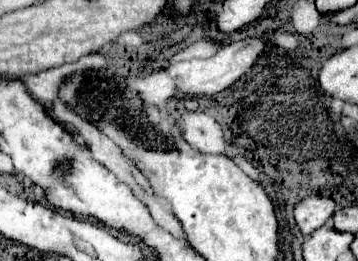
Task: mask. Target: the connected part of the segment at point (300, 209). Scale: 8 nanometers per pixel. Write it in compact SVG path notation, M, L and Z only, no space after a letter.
M307 197L295 205L295 221L303 235L311 235L315 229L331 221L335 213L335 201L329 197Z

